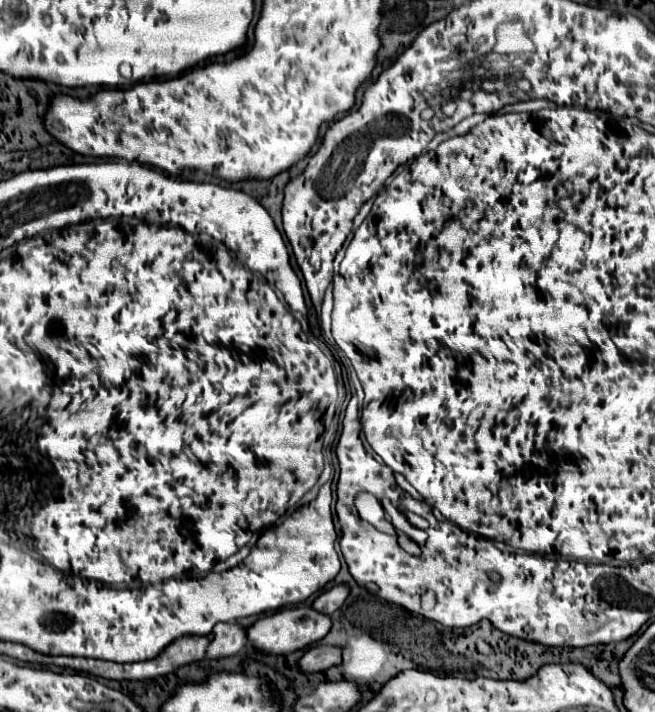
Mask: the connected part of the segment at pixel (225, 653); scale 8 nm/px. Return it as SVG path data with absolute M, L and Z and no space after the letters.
M221 623L213 627L213 633L207 637L209 659L221 659L237 655L247 645L245 627L237 623Z

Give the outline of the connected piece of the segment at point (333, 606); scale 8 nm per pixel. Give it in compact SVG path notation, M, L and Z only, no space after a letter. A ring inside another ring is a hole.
M337 585L337 587L331 587L327 589L325 593L321 593L315 601L313 601L313 609L317 609L319 613L325 613L325 615L331 615L333 611L337 611L343 601L347 599L349 595L349 589L345 585Z

